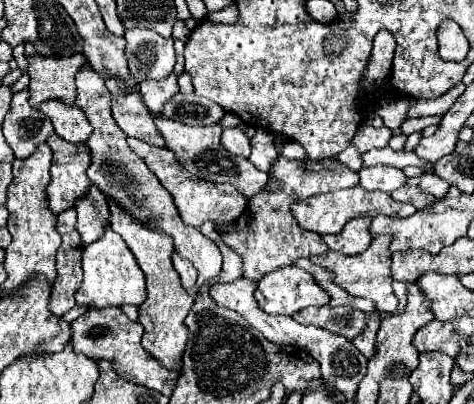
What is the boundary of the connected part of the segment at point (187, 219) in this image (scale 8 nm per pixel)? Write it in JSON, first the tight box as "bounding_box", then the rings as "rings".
{"bounding_box":[128,137,246,227],"rings":[[[128,137],[128,145],[138,157],[144,159],[148,169],[160,179],[164,189],[168,189],[168,193],[172,195],[172,199],[174,199],[174,203],[178,207],[178,213],[180,213],[180,217],[182,217],[182,221],[186,225],[200,227],[206,221],[212,221],[212,223],[234,223],[242,215],[242,211],[246,209],[246,197],[240,195],[234,187],[208,183],[204,179],[194,179],[182,167],[182,164],[178,163],[176,155],[170,149],[152,147],[152,145],[148,145],[144,141],[138,141],[138,139],[132,139],[132,137]]]}

